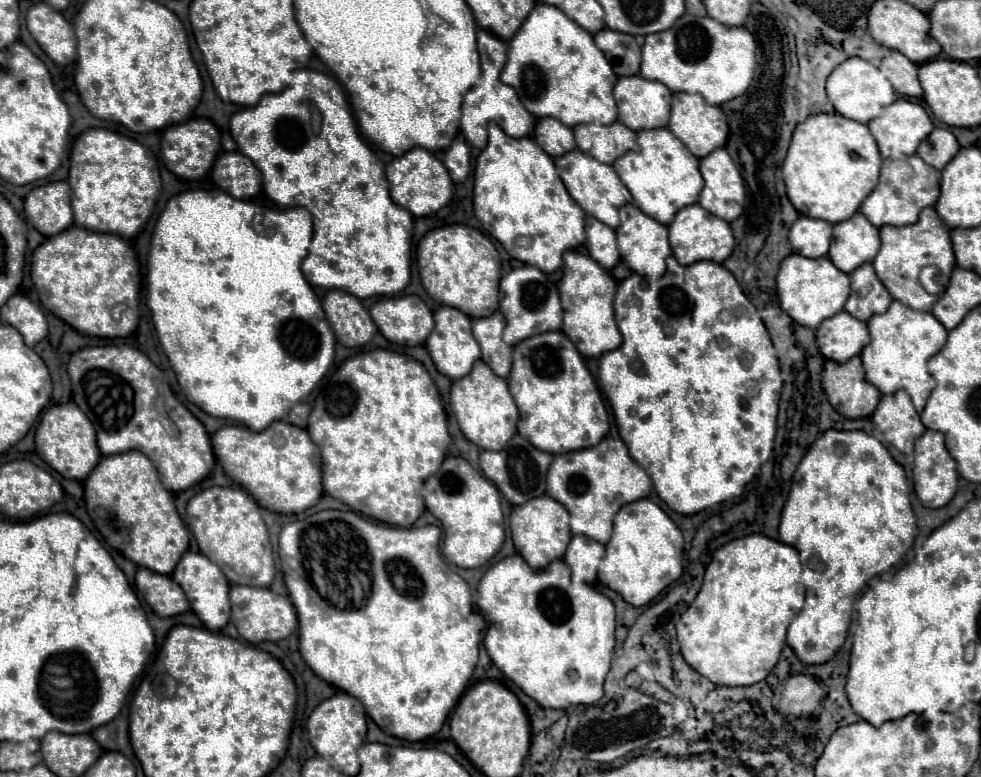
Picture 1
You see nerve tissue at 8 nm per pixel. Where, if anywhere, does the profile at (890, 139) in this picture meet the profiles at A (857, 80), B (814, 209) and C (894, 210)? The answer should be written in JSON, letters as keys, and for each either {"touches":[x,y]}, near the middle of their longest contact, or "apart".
{"A":{"touches":[882,111]},"B":{"touches":[874,140]},"C":{"touches":[899,157]}}

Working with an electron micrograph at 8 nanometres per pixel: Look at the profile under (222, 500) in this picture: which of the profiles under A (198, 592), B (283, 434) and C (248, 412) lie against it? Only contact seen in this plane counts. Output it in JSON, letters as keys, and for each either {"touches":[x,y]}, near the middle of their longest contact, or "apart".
{"A":{"touches":[218,567]},"B":{"touches":[247,492]},"C":"apart"}

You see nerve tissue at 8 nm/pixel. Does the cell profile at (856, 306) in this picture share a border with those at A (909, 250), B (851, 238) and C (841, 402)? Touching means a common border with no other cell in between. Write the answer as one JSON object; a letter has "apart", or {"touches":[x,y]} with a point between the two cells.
{"A":{"touches":[882,282]},"B":{"touches":[860,265]},"C":"apart"}

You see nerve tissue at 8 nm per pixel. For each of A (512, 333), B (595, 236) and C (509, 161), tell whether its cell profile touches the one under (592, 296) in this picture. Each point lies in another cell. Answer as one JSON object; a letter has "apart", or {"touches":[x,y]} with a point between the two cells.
{"A":{"touches":[561,306]},"B":{"touches":[596,261]},"C":{"touches":[565,252]}}

